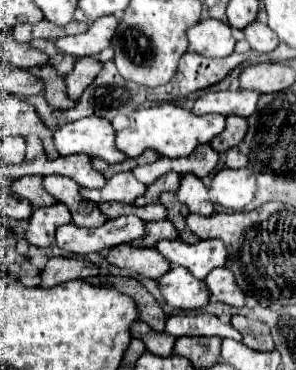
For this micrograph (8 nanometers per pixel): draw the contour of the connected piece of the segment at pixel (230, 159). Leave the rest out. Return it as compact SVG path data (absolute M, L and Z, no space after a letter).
M230 148L230 150L226 150L226 152L222 154L222 160L224 160L224 164L226 164L228 168L244 168L244 166L248 166L248 158L246 158L246 154L240 152L238 148Z

